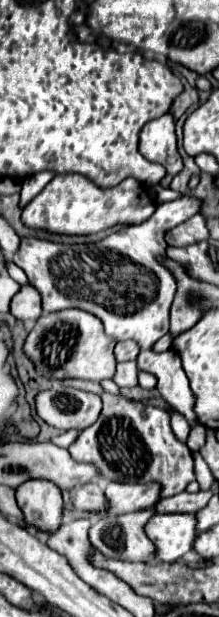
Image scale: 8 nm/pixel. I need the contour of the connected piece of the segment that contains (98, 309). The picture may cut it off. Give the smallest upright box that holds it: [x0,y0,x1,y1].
[16,197,202,425]

